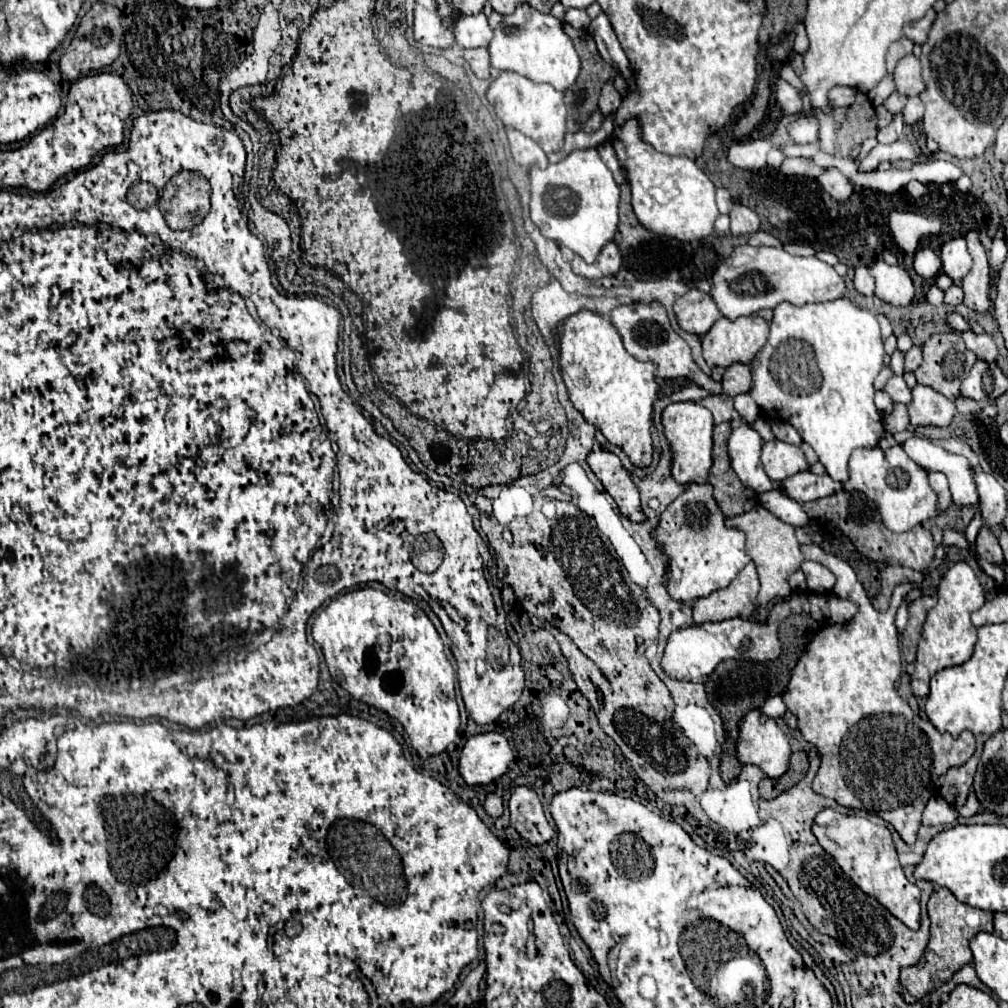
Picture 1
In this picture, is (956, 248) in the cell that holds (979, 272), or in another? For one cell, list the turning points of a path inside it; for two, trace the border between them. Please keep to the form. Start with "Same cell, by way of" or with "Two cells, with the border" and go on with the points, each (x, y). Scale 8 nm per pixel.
Two cells, with the border (960, 285), (972, 267), (972, 257), (970, 251), (968, 250), (967, 242), (964, 236)

